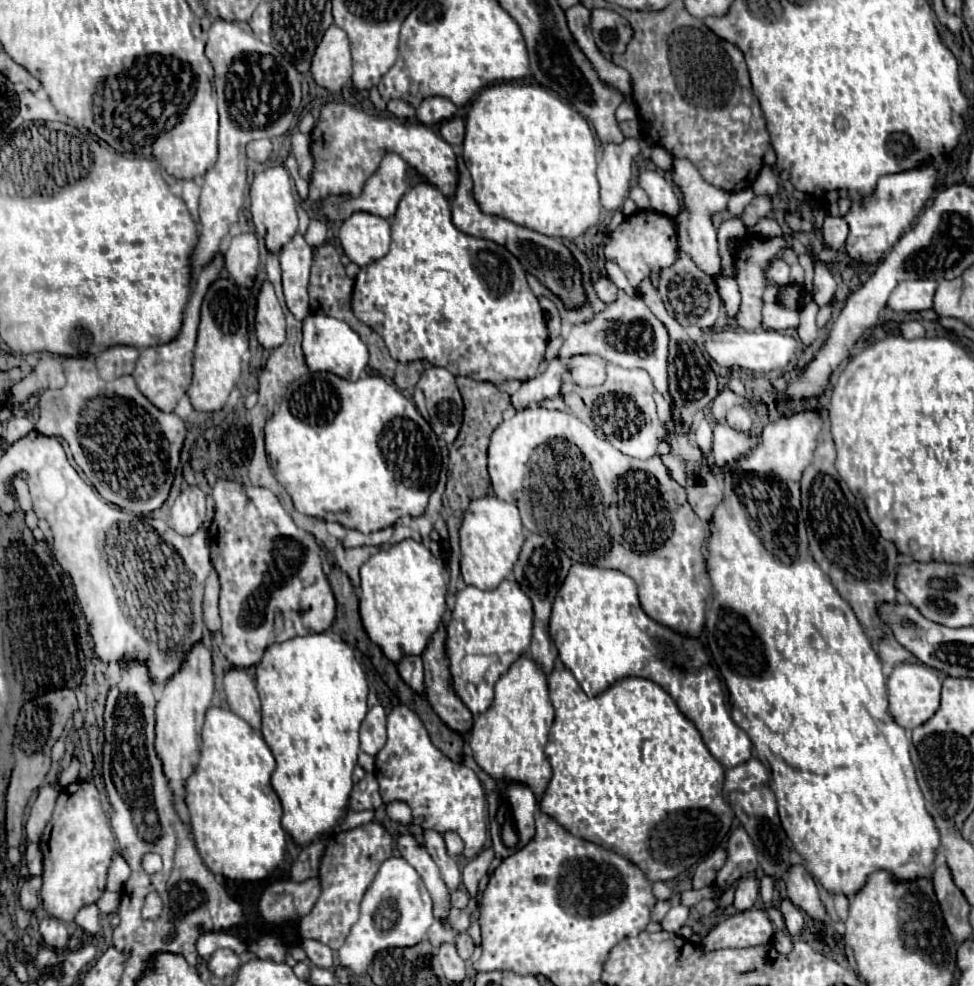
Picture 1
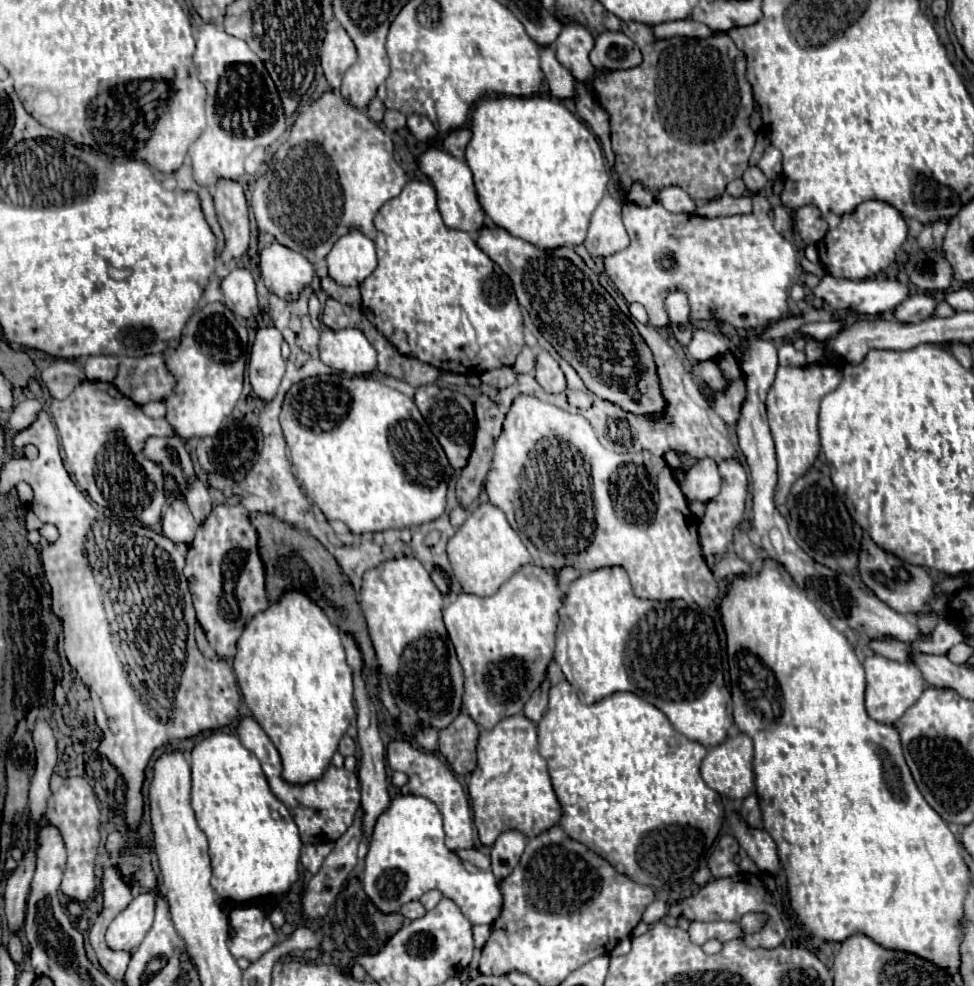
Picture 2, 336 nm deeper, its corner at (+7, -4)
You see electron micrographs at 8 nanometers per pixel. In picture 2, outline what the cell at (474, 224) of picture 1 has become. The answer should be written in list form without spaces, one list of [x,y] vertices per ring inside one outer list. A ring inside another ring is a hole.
[[[482,226],[476,234],[476,244],[510,276],[516,298],[520,306],[528,310],[534,326],[558,350],[558,354],[566,362],[570,362],[570,366],[580,374],[584,384],[596,396],[616,402],[622,410],[628,410],[634,414],[646,412],[656,416],[660,410],[664,410],[664,398],[660,398],[660,388],[656,382],[656,366],[648,346],[640,338],[630,318],[620,312],[614,298],[600,286],[598,276],[584,264],[584,260],[574,252],[572,246],[540,250],[530,242],[516,238],[498,226]]]

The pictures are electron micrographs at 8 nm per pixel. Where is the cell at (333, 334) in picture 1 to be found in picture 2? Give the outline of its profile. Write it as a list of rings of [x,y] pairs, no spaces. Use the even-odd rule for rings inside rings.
[[[356,328],[320,332],[320,360],[344,375],[362,376],[376,368],[376,350]]]

